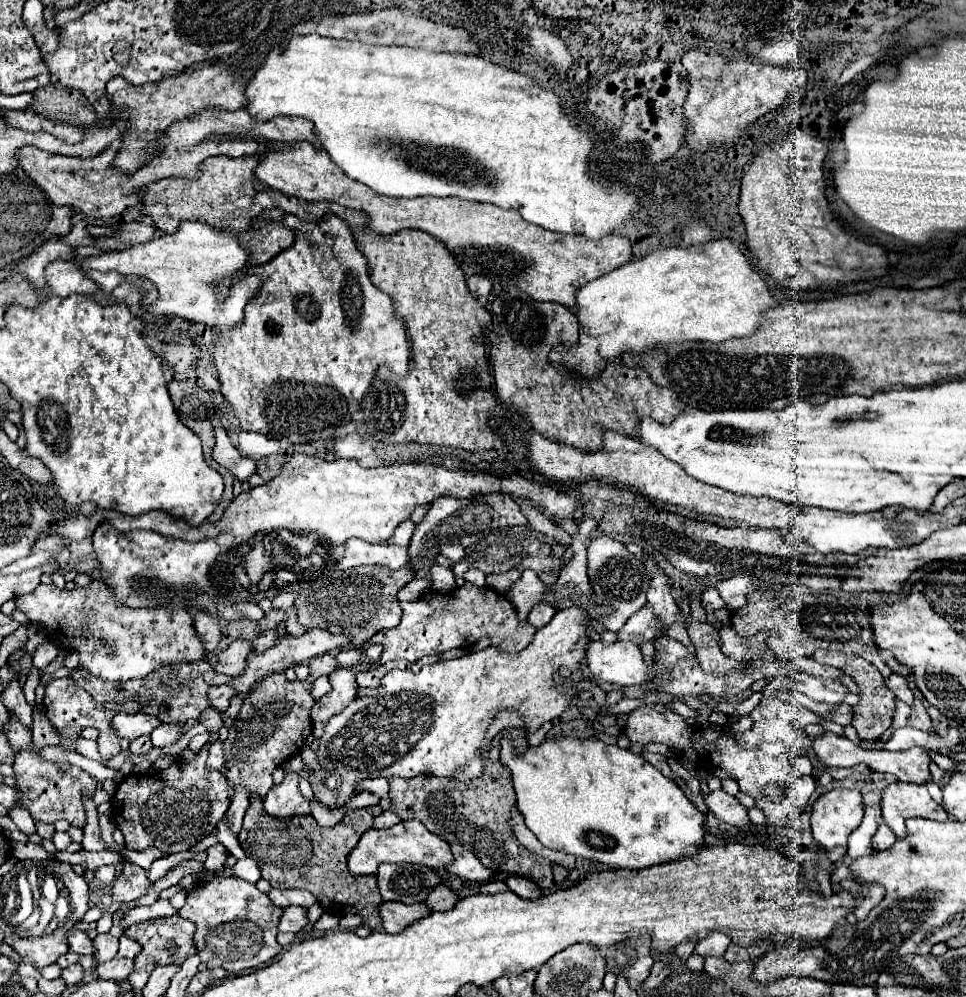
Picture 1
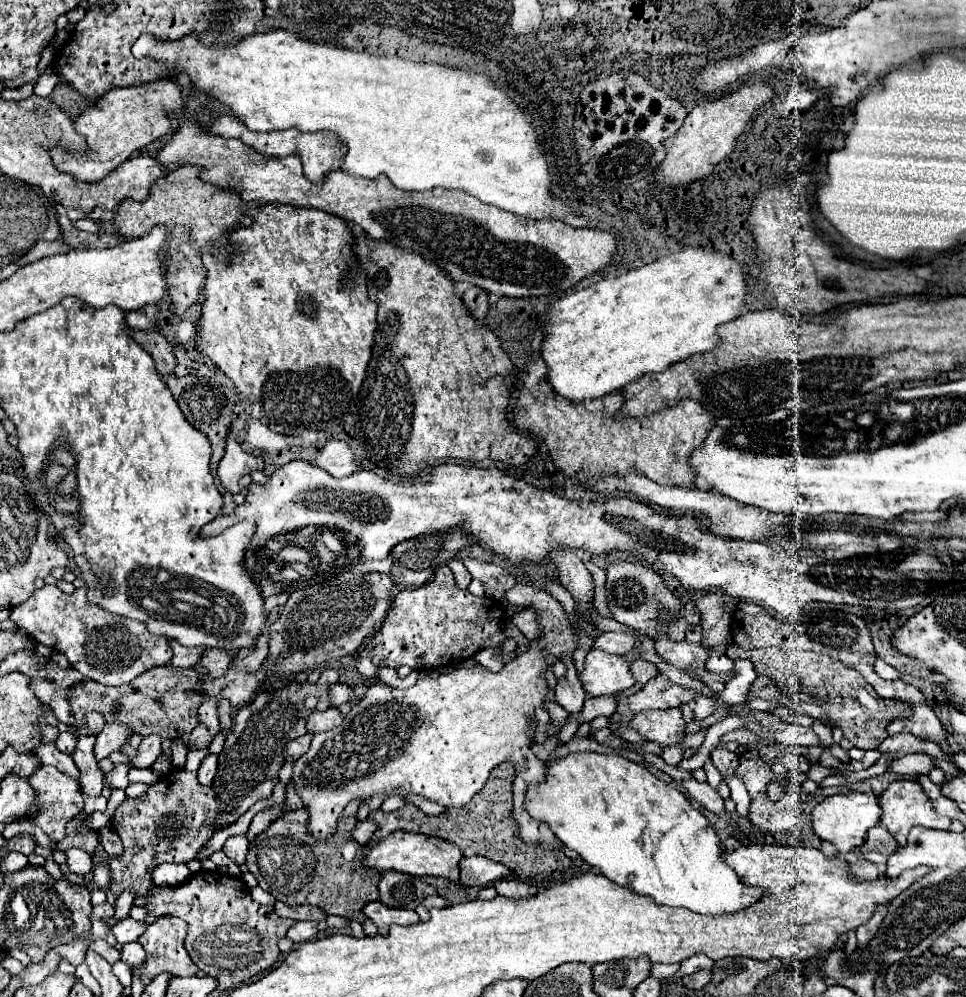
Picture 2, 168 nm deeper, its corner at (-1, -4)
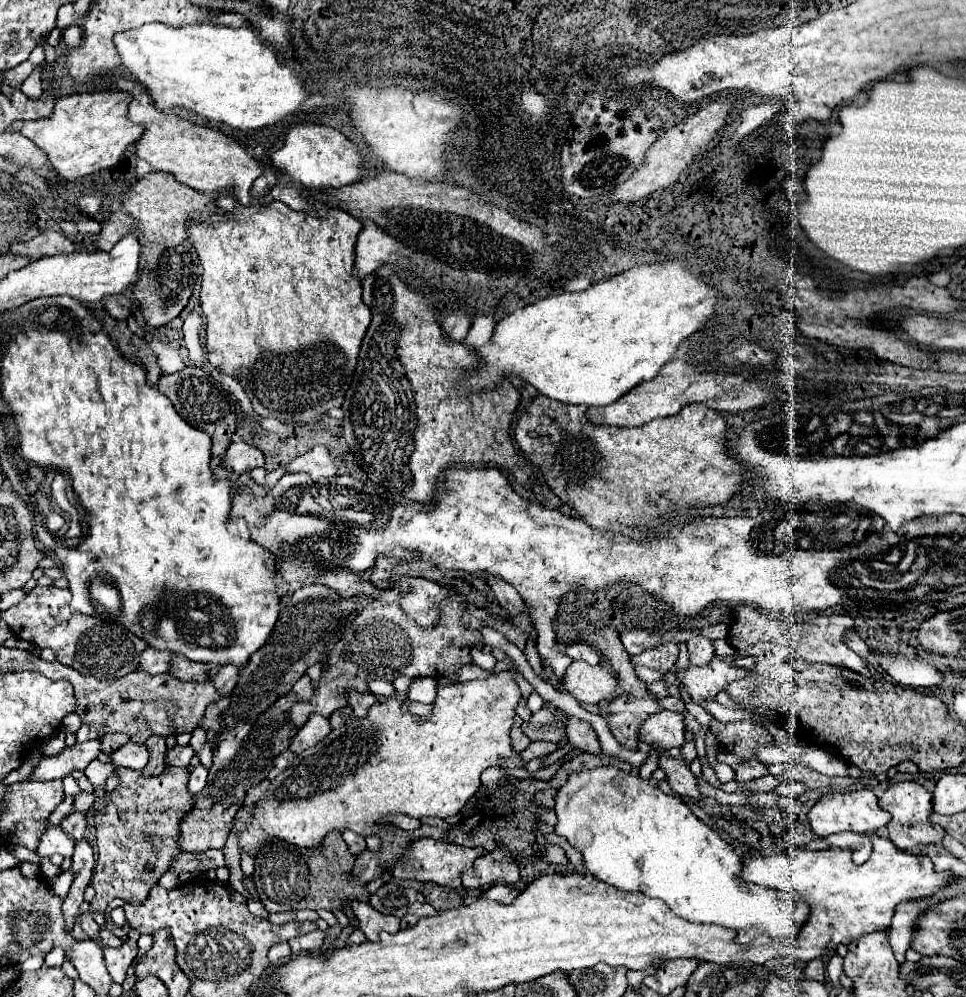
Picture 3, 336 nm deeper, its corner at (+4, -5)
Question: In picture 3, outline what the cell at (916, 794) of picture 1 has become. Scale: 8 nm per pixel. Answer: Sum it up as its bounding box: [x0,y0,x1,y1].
[879,782,945,850]

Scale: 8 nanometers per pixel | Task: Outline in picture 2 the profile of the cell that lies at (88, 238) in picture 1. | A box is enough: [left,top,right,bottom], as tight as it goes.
[16,239,70,267]

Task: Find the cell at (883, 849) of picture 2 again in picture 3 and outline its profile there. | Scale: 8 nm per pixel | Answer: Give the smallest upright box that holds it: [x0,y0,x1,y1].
[801,832,873,864]

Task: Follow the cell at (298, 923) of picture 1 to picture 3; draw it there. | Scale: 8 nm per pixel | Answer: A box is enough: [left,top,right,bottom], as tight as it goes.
[289,930,325,954]

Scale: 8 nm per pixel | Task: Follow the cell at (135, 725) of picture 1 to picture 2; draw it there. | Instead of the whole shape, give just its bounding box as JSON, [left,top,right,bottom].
[94,723,132,761]

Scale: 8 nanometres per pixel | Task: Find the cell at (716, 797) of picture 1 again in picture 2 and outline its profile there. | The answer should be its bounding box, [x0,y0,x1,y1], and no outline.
[682,777,724,813]

